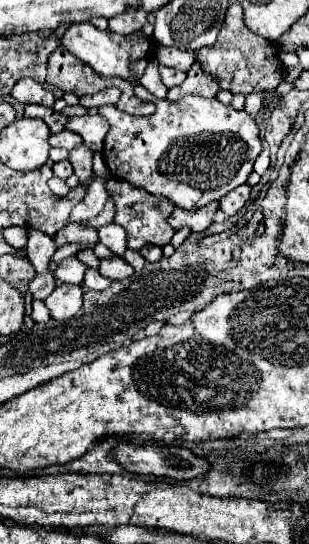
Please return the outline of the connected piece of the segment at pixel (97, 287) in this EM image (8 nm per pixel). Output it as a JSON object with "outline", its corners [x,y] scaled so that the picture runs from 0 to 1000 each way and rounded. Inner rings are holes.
{"outline":[[[282,494],[275,517],[269,517],[269,524],[275,524],[282,531],[301,531],[301,535],[333,535],[333,531],[346,531],[359,520],[366,520],[366,517],[346,513],[346,509],[333,509],[314,494]]]}

